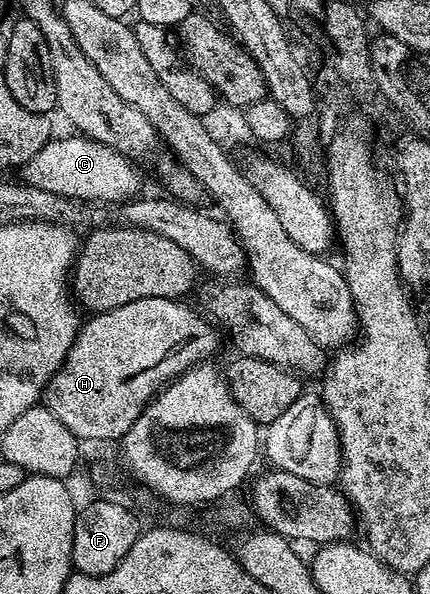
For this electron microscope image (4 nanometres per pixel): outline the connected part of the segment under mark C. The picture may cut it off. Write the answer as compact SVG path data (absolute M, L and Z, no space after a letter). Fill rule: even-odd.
M71 135L66 138L56 136L46 142L36 156L19 167L19 181L41 191L64 195L75 201L94 201L94 204L121 204L139 195L142 176L131 159L85 135Z

